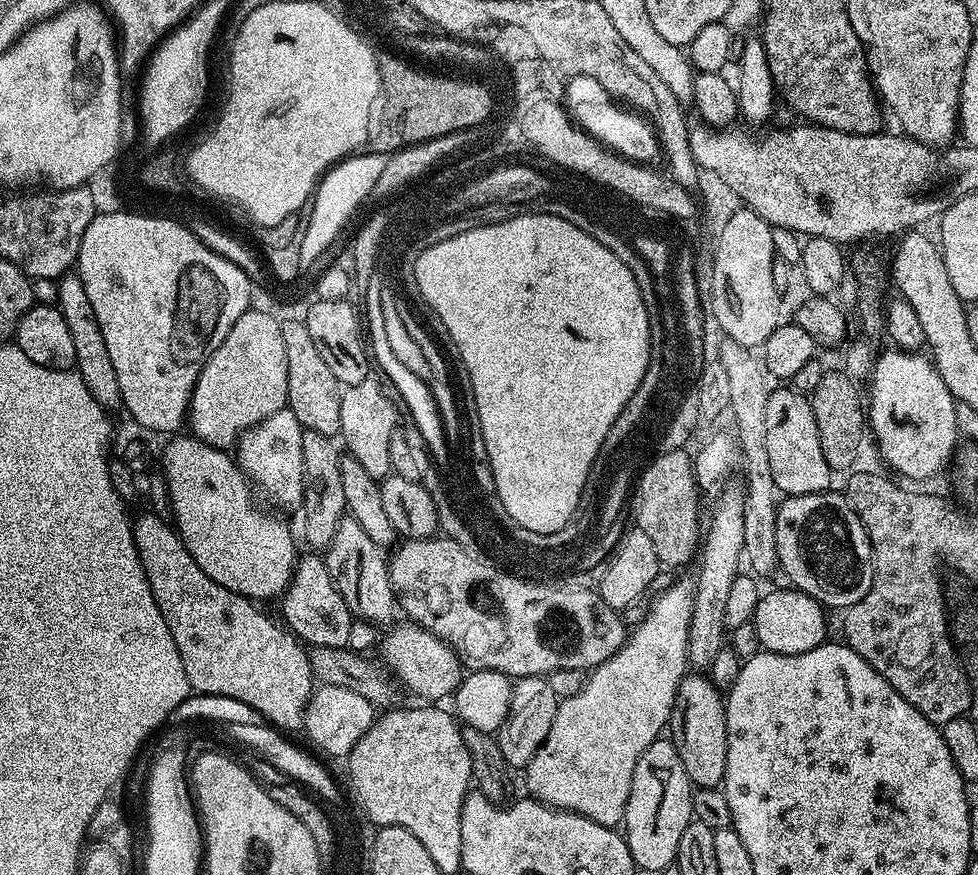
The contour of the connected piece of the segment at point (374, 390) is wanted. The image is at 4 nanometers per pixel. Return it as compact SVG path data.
M369 378L357 384L347 385L341 391L342 422L340 423L339 439L342 441L347 455L358 458L362 470L366 470L366 474L370 474L372 480L379 482L392 472L390 438L398 426L398 420L396 420L397 405L394 403L393 397L386 391L385 385L379 379L376 379L377 381L375 379Z

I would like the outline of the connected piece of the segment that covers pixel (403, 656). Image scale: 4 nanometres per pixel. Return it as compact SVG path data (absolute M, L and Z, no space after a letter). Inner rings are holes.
M403 622L404 624L391 627L385 640L380 644L383 661L393 674L393 677L401 684L401 682L416 695L426 698L428 702L438 702L440 698L448 697L459 687L462 679L462 662L460 658L453 651L451 645L442 642L433 632L425 630L419 624L411 622Z

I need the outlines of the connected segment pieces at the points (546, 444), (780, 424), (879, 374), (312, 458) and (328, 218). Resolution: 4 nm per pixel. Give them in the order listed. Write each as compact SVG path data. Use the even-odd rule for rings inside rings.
M516 214L513 215L510 220L500 222L498 225L486 225L482 226L480 229L466 230L462 234L454 234L454 238L446 238L442 242L430 246L417 258L415 277L417 290L420 292L420 296L424 300L425 305L427 305L430 310L432 307L433 314L440 319L441 326L448 331L449 338L456 343L456 352L460 355L461 362L464 363L464 372L468 375L469 382L472 383L472 400L476 403L476 416L474 416L474 420L475 423L481 426L481 434L484 439L484 445L486 446L486 454L488 455L488 461L492 467L492 475L496 483L496 494L498 498L501 499L502 506L506 508L506 513L509 514L510 518L512 518L514 522L518 522L519 527L539 527L542 530L557 528L558 522L566 522L566 513L572 512L574 496L582 493L583 487L586 486L591 464L598 458L599 448L610 432L608 424L612 424L614 410L619 410L620 403L624 400L628 400L630 386L636 384L638 370L642 370L642 367L644 367L644 355L646 354L646 326L644 325L644 311L640 308L642 294L640 293L639 286L633 281L630 270L625 268L625 263L622 262L622 258L618 258L618 254L606 250L606 246L602 246L602 242L598 242L594 238L590 238L590 234L578 230L578 226L574 226L569 219L549 214L542 214L542 216L518 216L518 214Z
M780 386L780 389L769 391L766 402L766 458L770 462L770 474L776 483L777 493L789 496L805 496L829 491L828 484L834 479L831 466L822 458L822 442L818 438L818 422L814 422L812 401L805 393L792 386Z
M912 350L881 351L870 371L872 389L866 392L866 424L870 436L876 439L876 448L880 456L893 468L897 477L905 476L908 480L928 480L949 467L958 447L956 440L956 408L958 401L950 394L946 382L938 374L936 365L927 355L916 356Z
M317 432L302 434L302 470L304 471L304 540L312 550L327 550L346 515L342 498L342 470L340 458L342 448L331 436ZM337 444L337 445L336 445Z
M365 151L363 154L353 154L337 163L324 173L311 197L312 213L306 226L306 238L302 238L301 269L307 270L314 258L328 247L344 231L344 223L356 212L356 207L364 199L371 197L376 183L382 178L383 171L389 162L389 157L382 153Z

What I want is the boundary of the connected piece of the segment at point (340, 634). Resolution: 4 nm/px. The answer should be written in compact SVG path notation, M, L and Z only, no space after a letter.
M308 555L312 556L299 557L296 574L282 597L285 620L283 623L288 631L305 645L343 648L350 638L350 626L354 619L352 611L346 606L342 594L338 594L328 567L324 565L323 555Z

